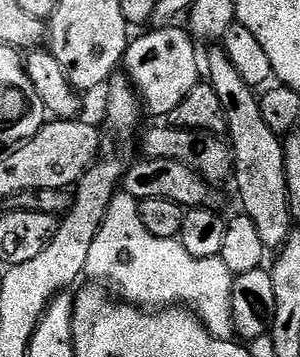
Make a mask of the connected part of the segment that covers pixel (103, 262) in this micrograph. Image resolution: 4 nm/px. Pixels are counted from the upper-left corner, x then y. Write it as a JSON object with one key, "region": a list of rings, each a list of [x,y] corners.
{"region":[[[118,191],[114,199],[110,199],[110,207],[106,207],[106,219],[102,219],[102,227],[98,227],[98,235],[90,247],[90,256],[84,268],[87,280],[108,290],[119,300],[135,305],[145,311],[159,311],[169,307],[183,307],[192,310],[202,324],[208,328],[210,335],[223,341],[231,341],[236,337],[234,315],[232,314],[232,282],[234,274],[222,259],[194,259],[186,247],[178,239],[158,239],[158,235],[150,235],[142,224],[140,202],[123,191]]]}

